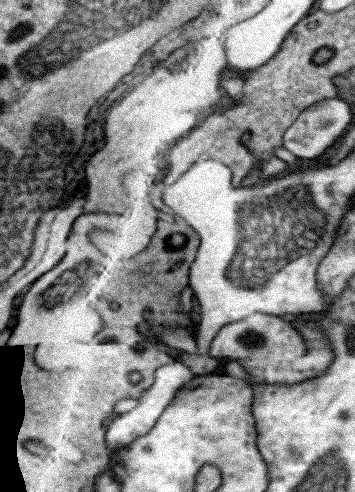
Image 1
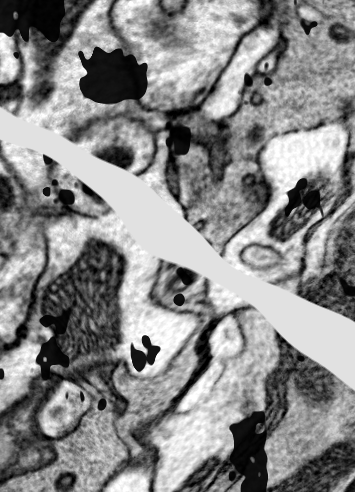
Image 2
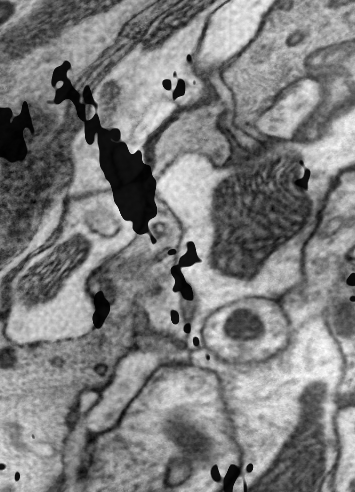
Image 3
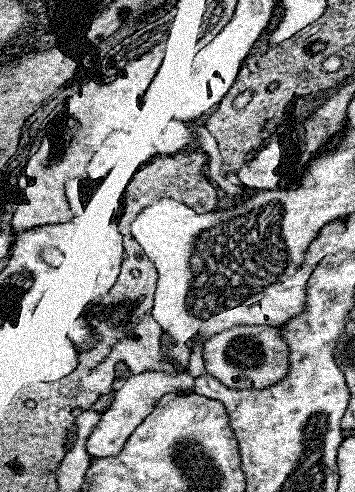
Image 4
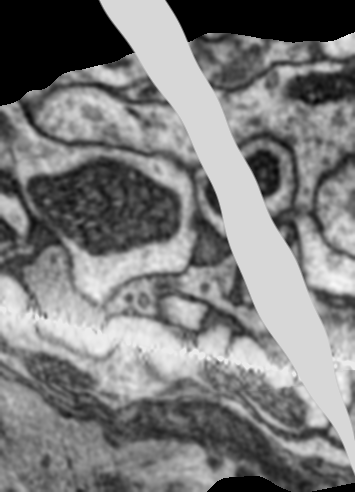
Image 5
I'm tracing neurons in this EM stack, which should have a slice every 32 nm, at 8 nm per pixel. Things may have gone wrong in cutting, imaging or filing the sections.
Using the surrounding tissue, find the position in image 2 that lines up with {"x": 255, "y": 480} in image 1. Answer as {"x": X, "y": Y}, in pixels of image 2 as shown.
{"x": 125, "y": 11}

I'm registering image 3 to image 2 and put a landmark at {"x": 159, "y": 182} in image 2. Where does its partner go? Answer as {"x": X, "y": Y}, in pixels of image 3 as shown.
{"x": 201, "y": 298}

